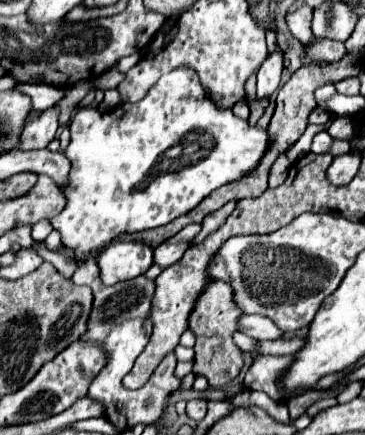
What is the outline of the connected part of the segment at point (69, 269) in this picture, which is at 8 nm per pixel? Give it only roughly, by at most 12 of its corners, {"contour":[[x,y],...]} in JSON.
{"contour":[[42,247],[36,251],[68,279],[77,269],[75,261]]}

